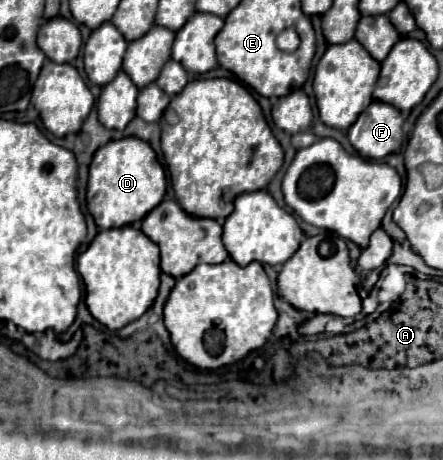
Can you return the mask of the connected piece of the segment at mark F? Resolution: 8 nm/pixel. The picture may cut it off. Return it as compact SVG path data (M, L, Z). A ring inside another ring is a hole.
M373 100L347 134L349 142L361 156L381 160L387 154L401 150L403 116L391 104Z

